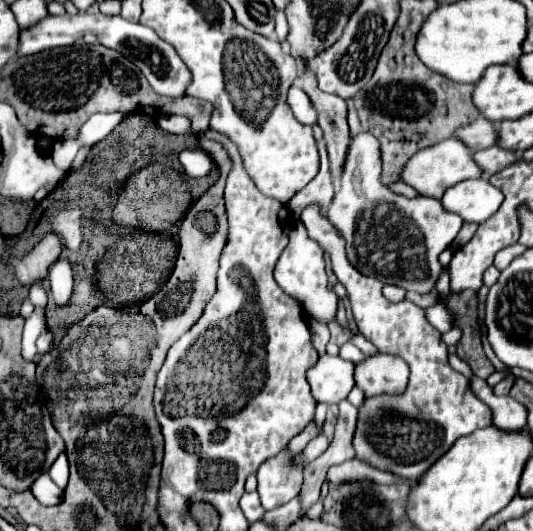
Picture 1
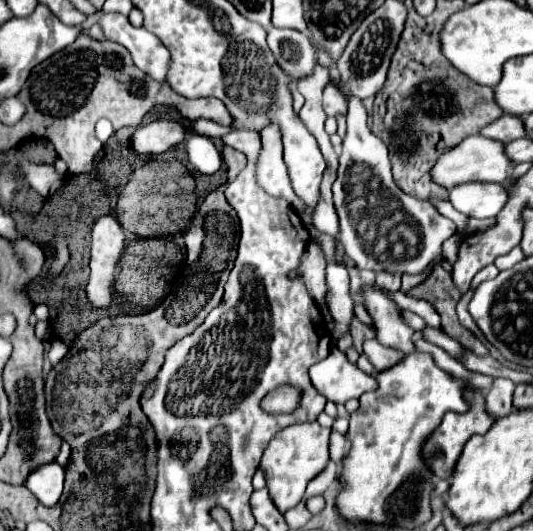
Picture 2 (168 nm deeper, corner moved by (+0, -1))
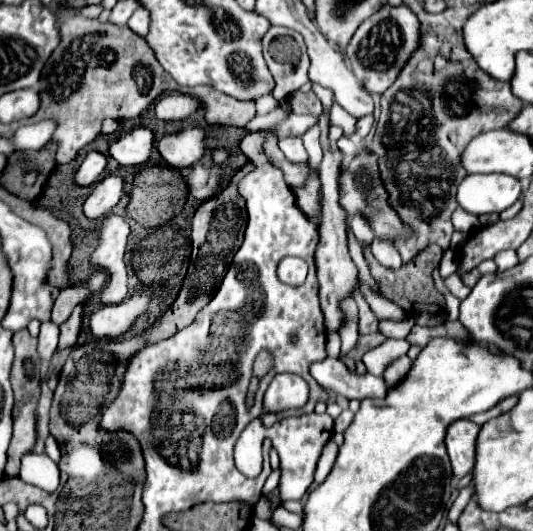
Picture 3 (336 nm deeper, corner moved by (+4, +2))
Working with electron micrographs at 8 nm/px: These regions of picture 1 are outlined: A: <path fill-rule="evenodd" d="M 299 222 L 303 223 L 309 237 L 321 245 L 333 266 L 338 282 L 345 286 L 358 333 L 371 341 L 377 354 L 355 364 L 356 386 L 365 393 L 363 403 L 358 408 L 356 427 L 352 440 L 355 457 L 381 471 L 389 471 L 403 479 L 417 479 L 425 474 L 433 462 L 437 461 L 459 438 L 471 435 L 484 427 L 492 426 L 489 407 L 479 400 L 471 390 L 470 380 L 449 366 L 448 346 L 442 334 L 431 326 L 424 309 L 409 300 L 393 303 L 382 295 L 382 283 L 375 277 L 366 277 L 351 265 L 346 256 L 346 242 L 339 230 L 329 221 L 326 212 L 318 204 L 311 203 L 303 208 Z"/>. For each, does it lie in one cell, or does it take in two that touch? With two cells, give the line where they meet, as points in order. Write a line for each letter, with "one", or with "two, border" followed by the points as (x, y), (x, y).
A: two, border (378, 352), (399, 356), (408, 367), (408, 378), (399, 393), (382, 392), (365, 396)

